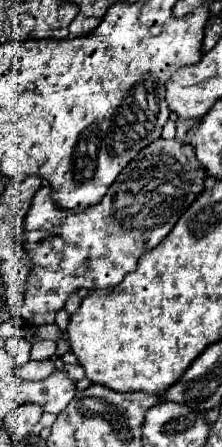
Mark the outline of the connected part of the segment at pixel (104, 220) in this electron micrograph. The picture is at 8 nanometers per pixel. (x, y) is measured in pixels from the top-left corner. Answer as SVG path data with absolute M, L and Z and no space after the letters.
M156 139L128 167L120 177L112 183L108 193L102 197L100 203L84 209L84 211L68 211L54 203L52 189L48 185L40 187L40 191L32 199L32 207L24 221L22 239L26 241L28 249L32 251L34 269L28 275L26 281L26 301L22 305L20 317L30 325L46 325L54 323L56 311L60 311L78 287L86 289L112 289L116 287L126 273L136 271L136 263L142 253L154 249L176 225L180 215L190 207L190 203L196 199L196 195L204 189L206 169L200 165L200 161L194 155L194 149L172 139Z

